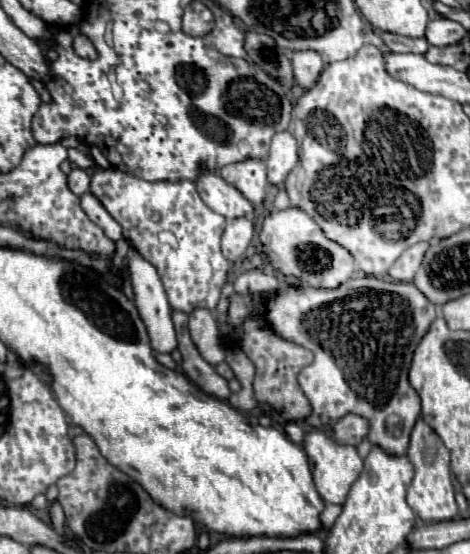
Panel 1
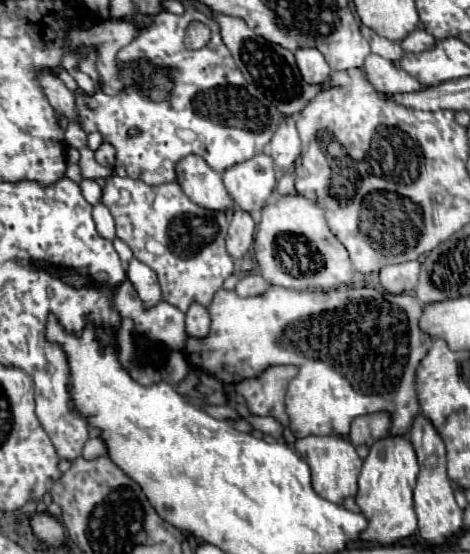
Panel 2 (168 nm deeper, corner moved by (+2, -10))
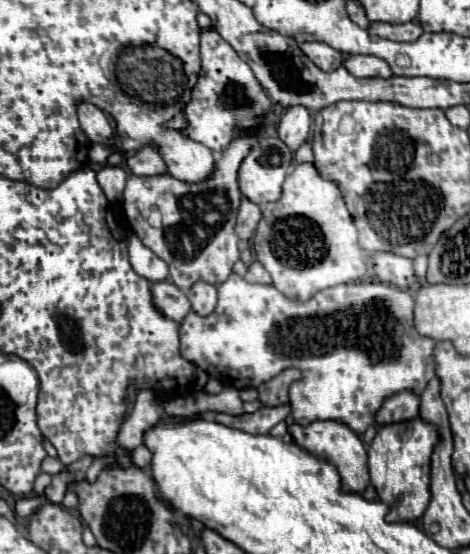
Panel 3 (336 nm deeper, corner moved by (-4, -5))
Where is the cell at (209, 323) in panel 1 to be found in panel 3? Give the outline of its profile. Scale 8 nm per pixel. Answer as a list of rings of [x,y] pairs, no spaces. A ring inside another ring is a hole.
[[[198,281],[198,283],[194,283],[188,289],[188,299],[192,303],[192,309],[198,315],[210,315],[214,311],[214,307],[216,307],[218,293],[216,293],[216,287],[214,285],[204,283],[204,281]]]

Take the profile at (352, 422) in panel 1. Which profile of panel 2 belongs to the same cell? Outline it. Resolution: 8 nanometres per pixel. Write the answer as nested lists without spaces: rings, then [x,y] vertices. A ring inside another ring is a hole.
[[[384,412],[370,414],[370,416],[358,416],[350,424],[348,440],[354,446],[360,446],[360,444],[372,446],[380,438],[384,438],[388,434],[388,430],[390,430],[390,418]]]

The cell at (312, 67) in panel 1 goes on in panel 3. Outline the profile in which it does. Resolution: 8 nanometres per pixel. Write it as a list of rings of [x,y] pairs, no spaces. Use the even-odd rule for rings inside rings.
[[[312,41],[312,43],[302,43],[300,49],[308,55],[308,59],[318,65],[322,71],[334,71],[342,65],[342,53],[338,53],[336,49],[332,49],[326,43],[320,41]]]

